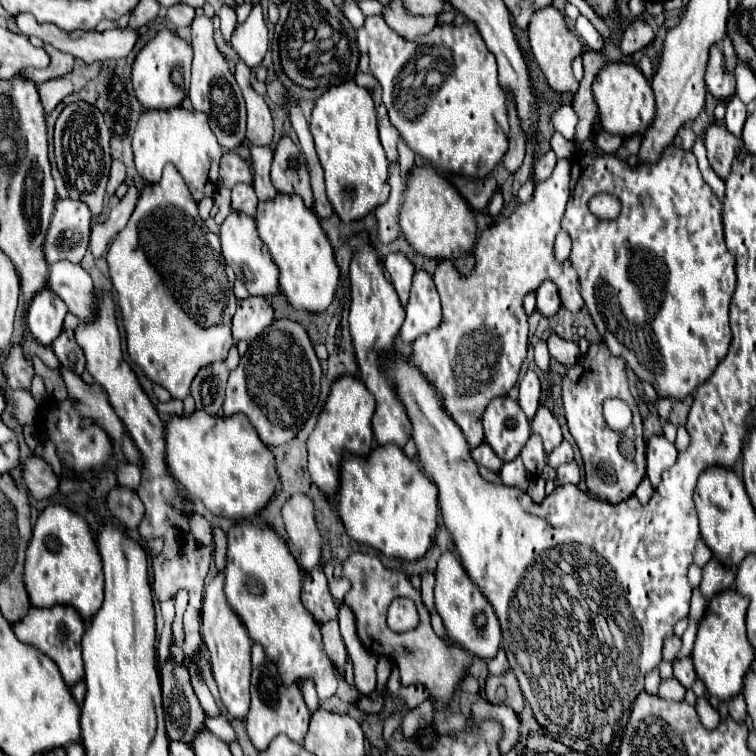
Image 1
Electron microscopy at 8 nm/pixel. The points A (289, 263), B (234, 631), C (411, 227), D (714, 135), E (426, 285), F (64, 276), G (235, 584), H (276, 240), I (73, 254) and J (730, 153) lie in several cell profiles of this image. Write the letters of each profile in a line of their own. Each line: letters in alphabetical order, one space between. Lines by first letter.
A H
B
C
D J
E
F
G
I

